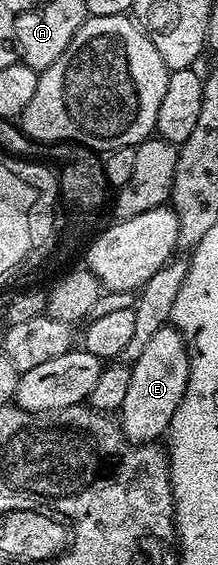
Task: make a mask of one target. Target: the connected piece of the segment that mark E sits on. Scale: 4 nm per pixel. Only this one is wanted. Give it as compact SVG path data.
M171 324L163 325L132 364L130 387L118 411L119 427L129 442L156 443L167 434L170 419L174 419L174 411L178 411L186 395L189 375L188 344L179 329Z

